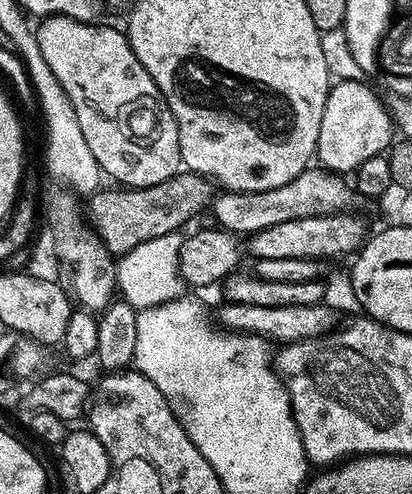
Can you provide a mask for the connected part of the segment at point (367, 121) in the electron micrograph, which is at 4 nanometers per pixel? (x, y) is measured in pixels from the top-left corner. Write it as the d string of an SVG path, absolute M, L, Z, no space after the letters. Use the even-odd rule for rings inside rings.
M341 80L328 89L326 110L322 110L322 130L318 130L316 147L319 163L327 171L355 173L356 168L366 162L366 158L387 153L394 143L393 120L385 101L379 95L376 97L366 85L359 80Z

